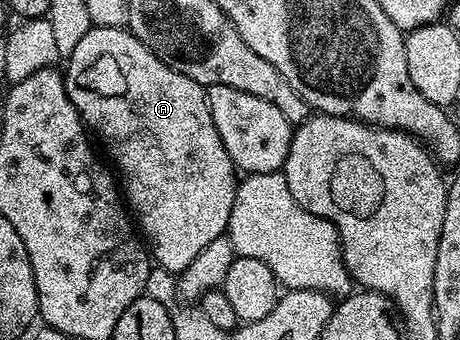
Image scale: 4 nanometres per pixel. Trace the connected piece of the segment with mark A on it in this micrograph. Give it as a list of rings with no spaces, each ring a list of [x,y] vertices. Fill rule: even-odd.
[[[93,26],[85,34],[85,38],[81,38],[81,42],[77,42],[77,46],[73,46],[73,54],[66,57],[65,64],[67,64],[67,68],[65,67],[67,97],[78,110],[84,125],[94,135],[96,132],[103,139],[103,144],[107,147],[108,154],[111,155],[110,163],[113,168],[113,163],[115,163],[114,171],[121,181],[121,188],[125,193],[126,203],[133,213],[134,223],[137,225],[142,239],[149,245],[149,252],[154,263],[160,269],[174,274],[183,272],[185,266],[189,266],[189,262],[193,262],[193,258],[197,258],[197,254],[201,254],[201,250],[205,250],[205,246],[209,246],[209,242],[213,242],[213,238],[227,232],[227,223],[233,210],[233,198],[237,187],[237,169],[221,142],[221,134],[217,134],[217,126],[213,126],[213,114],[207,105],[207,93],[204,85],[193,82],[193,78],[173,70],[168,64],[161,63],[126,27],[97,28]]]

